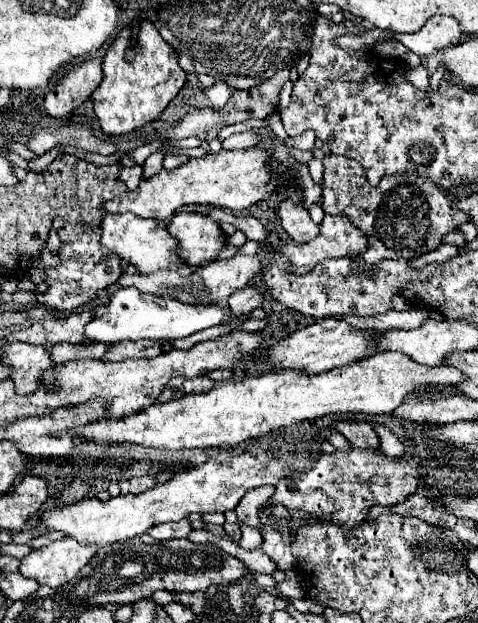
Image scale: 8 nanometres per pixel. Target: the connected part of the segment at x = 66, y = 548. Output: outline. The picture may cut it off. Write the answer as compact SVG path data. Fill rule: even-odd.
M64 537L46 547L32 549L32 553L22 559L18 571L24 577L36 579L38 585L58 589L76 577L76 573L94 557L96 551L96 545L80 545L72 537Z

